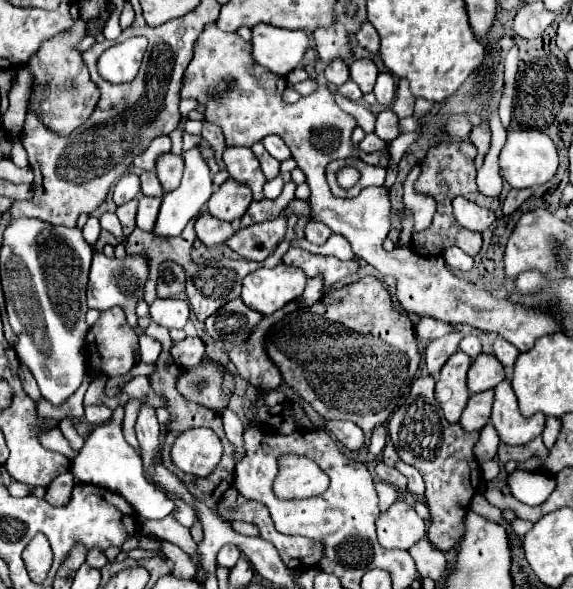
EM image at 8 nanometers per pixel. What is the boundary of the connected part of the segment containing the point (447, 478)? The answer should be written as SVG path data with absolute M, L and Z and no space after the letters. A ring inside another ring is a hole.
M421 376L413 382L401 412L389 418L389 438L393 440L399 458L411 464L423 474L425 498L433 516L433 524L427 530L427 538L441 552L451 550L463 536L463 520L469 510L471 498L477 494L481 482L481 470L473 458L473 446L477 442L477 432L465 432L461 436L459 424L449 424L433 398L435 380L433 376Z

